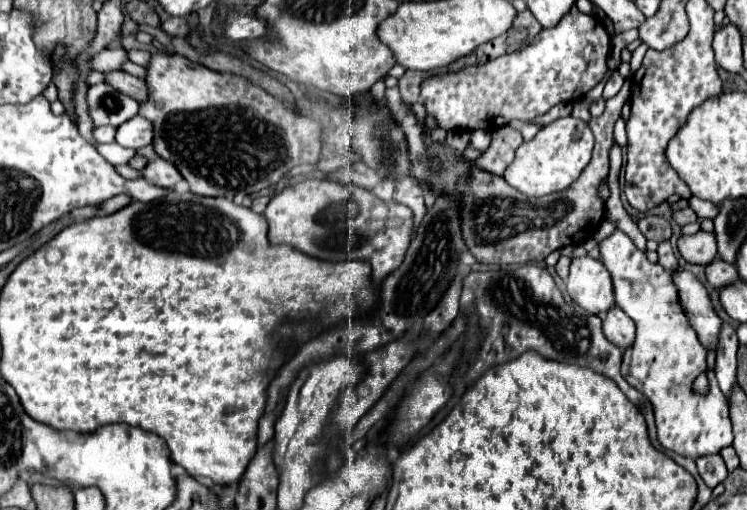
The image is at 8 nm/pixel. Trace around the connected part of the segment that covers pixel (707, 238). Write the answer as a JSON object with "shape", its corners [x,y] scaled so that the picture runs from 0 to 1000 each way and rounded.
{"shape":[[[936,453],[930,461],[912,461],[909,465],[909,496],[917,512],[933,520],[949,520],[960,504],[960,473],[954,457]]]}

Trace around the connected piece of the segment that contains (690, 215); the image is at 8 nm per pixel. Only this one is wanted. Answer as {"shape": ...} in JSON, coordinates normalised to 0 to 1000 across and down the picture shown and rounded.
{"shape":[[[918,406],[916,410],[904,412],[901,416],[901,429],[906,439],[916,443],[921,437],[930,435],[934,425],[925,414],[925,406]]]}

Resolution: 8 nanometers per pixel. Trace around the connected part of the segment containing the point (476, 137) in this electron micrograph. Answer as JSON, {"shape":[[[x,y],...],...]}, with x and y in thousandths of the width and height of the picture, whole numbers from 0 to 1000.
{"shape":[[[636,255],[631,261],[631,284],[639,292],[652,292],[657,280],[657,259]]]}

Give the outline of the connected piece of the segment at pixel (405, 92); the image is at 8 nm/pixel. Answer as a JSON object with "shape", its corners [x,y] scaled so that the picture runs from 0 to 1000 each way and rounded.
{"shape":[[[542,139],[542,147],[534,155],[534,175],[537,175],[537,190],[542,202],[553,206],[556,194],[561,190],[561,159],[553,151],[556,139]]]}

